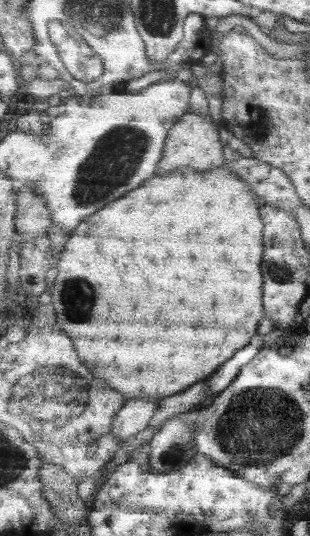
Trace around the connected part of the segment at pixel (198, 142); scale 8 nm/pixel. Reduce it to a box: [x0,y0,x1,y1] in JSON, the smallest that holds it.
[157,110,226,176]

